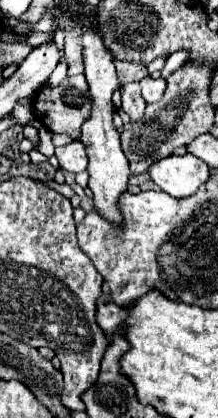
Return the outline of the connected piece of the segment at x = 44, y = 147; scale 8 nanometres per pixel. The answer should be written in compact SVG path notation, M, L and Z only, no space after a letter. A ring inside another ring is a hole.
M41 128L41 130L39 130L39 142L37 142L35 150L39 150L41 154L45 154L47 158L53 156L55 146L53 146L53 142L51 142L51 132L47 132L47 128Z

